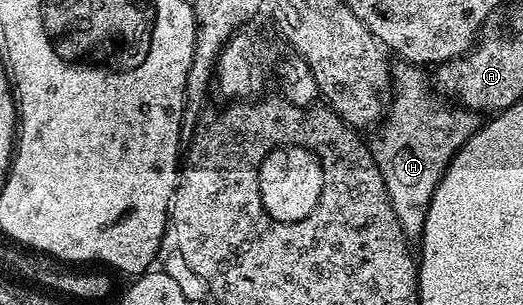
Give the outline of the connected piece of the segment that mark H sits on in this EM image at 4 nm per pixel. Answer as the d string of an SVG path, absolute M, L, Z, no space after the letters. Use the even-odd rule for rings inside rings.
M417 68L410 69L408 72L410 73L409 86L403 87L398 92L397 99L392 99L391 109L388 111L383 125L377 130L382 129L378 132L377 139L372 139L371 149L375 164L383 176L383 184L387 188L387 196L399 216L406 238L417 240L420 239L423 228L425 227L425 213L427 212L429 201L435 192L435 188L441 182L441 178L444 176L450 160L454 158L462 144L471 137L474 130L478 129L479 121L477 122L478 115L476 113L461 108L458 109L459 112L457 114L457 130L437 130L432 134L427 127L421 126L421 113L424 110L431 109L433 106L433 98L429 95L428 88L425 87L424 76L421 75L424 73Z

